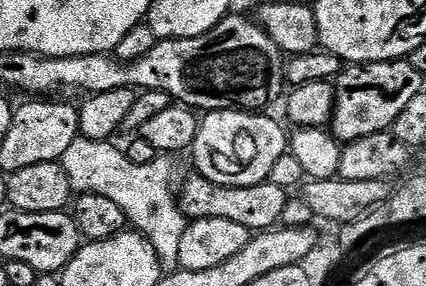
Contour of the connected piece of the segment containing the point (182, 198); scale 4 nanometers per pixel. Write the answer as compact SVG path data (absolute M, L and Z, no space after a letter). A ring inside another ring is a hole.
M193 172L185 183L179 186L179 201L186 219L223 218L243 224L251 232L272 230L280 223L283 208L287 201L287 190L274 182L266 181L249 187L237 187L230 184L215 183L203 175Z

